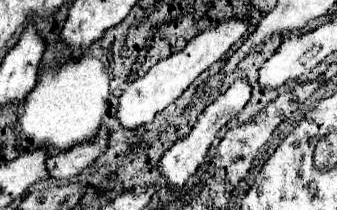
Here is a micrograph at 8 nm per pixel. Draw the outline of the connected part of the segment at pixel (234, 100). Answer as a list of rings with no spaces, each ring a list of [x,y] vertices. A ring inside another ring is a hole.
[[[246,77],[236,79],[226,93],[218,95],[218,97],[206,107],[206,111],[198,117],[198,121],[196,121],[196,125],[192,127],[192,131],[190,131],[184,139],[178,139],[178,141],[160,157],[158,173],[168,181],[168,187],[170,187],[170,189],[178,191],[178,189],[196,173],[196,169],[204,163],[204,157],[206,157],[206,153],[208,153],[212,141],[216,139],[216,133],[218,133],[230,119],[234,119],[234,117],[244,109],[244,105],[246,105],[248,99],[250,99],[250,91],[252,91],[252,87],[248,85]]]

